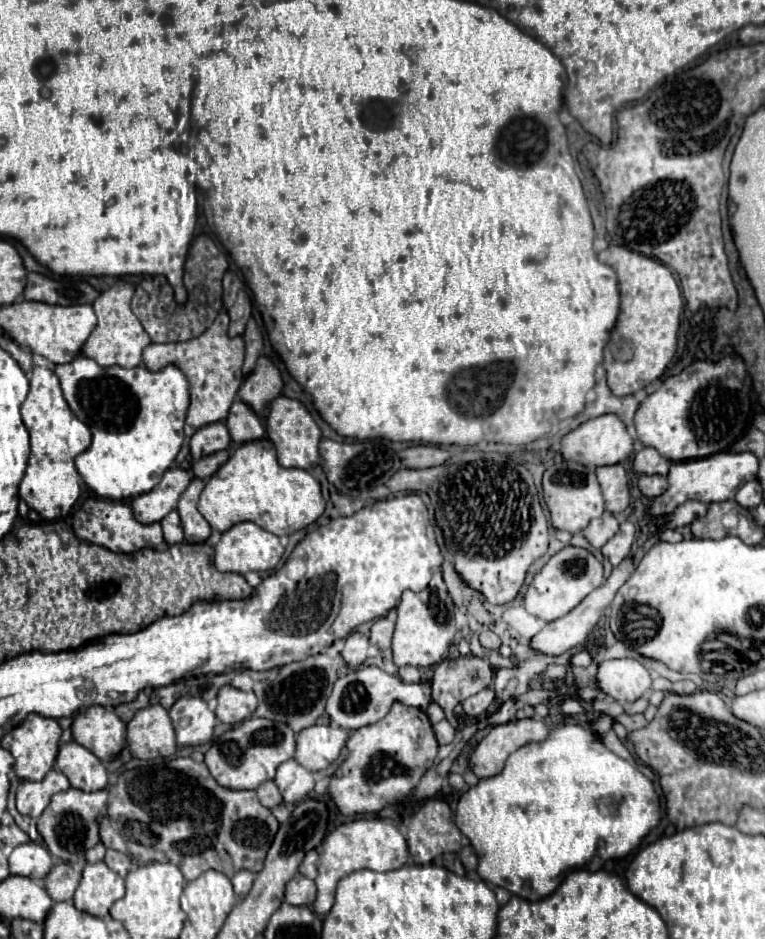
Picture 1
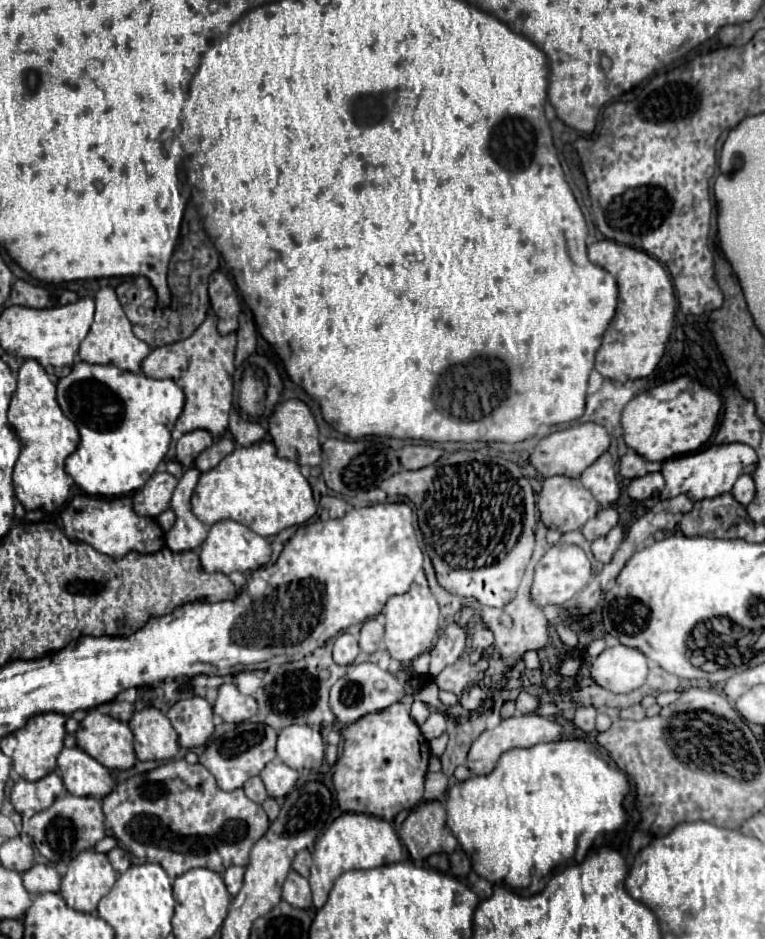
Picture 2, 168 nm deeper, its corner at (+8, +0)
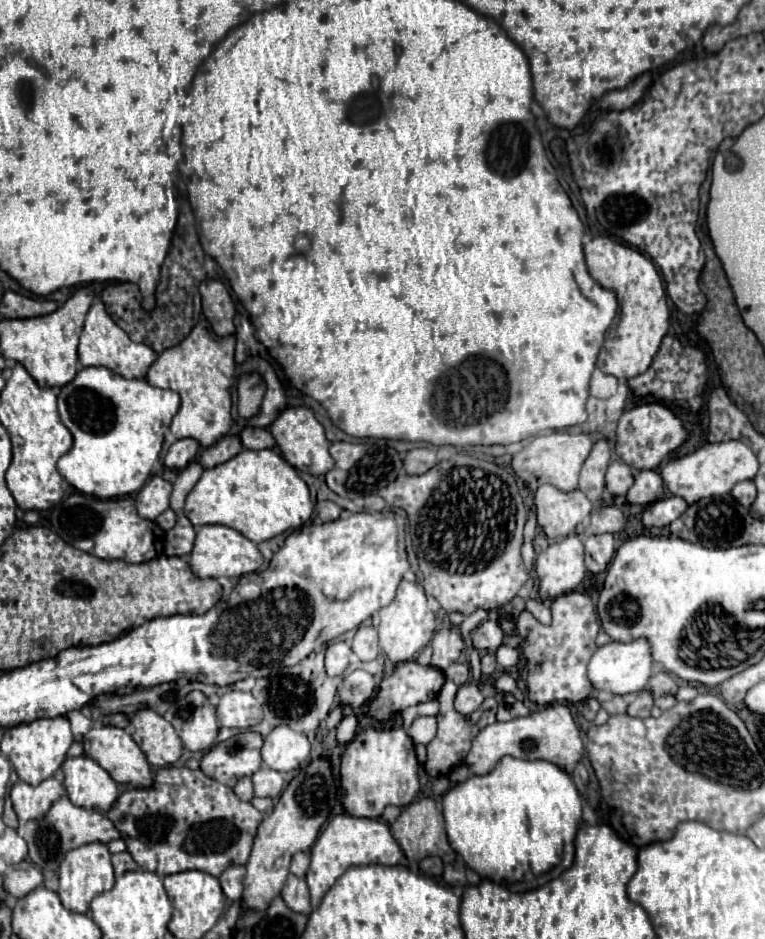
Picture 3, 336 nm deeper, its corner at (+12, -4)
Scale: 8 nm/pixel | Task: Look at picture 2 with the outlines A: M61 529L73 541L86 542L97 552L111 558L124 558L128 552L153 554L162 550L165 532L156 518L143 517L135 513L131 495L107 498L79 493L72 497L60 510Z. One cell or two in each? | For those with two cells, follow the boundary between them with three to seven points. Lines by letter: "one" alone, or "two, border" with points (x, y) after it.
A: one

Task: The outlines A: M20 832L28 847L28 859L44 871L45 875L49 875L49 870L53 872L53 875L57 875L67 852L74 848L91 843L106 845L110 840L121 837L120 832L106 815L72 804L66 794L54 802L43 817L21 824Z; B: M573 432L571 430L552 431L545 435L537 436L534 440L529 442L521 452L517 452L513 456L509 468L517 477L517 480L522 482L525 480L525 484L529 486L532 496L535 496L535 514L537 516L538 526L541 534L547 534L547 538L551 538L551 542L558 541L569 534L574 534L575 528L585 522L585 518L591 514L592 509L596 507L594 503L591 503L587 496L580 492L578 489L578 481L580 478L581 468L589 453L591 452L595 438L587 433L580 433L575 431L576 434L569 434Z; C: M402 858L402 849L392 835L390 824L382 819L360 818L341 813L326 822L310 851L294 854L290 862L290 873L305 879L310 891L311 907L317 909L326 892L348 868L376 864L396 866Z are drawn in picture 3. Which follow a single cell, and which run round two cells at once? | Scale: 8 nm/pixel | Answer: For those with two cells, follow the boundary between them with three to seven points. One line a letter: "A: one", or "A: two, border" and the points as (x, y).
A: one
B: two, border (577, 489), (565, 491), (550, 483), (543, 483), (531, 492)
C: two, border (310, 851), (309, 866), (305, 878)

